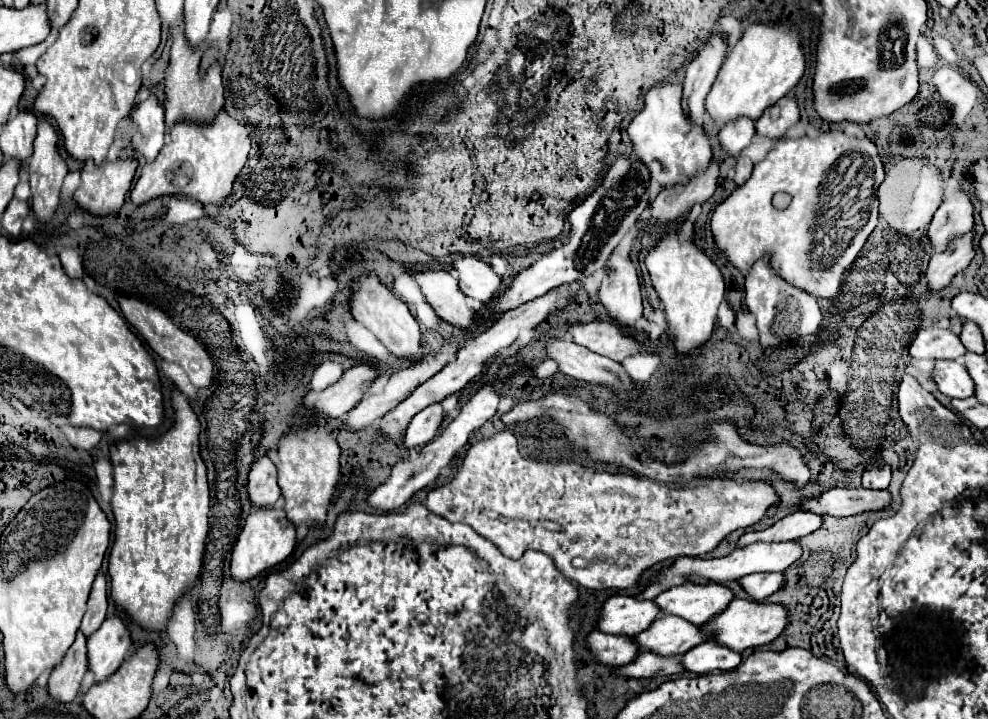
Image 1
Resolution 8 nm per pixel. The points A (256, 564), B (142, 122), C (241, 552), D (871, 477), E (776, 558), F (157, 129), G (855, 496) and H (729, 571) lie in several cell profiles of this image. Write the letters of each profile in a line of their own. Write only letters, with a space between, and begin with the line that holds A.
A C
B F
D
E H
G

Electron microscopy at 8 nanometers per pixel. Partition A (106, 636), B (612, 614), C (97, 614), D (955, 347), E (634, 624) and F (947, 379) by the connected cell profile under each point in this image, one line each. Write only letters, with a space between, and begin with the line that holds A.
A
B E
C
D
F

